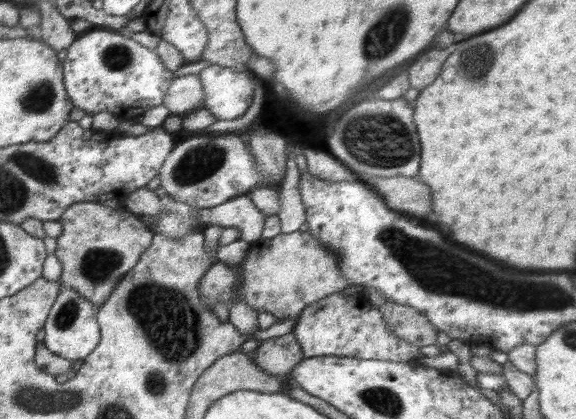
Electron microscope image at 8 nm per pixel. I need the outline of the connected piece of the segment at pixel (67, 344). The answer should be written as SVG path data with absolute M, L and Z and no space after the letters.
M62 284L42 329L41 339L45 347L63 358L73 361L84 359L97 347L101 339L97 313L98 309L92 303Z

